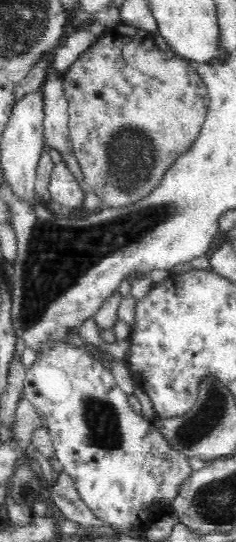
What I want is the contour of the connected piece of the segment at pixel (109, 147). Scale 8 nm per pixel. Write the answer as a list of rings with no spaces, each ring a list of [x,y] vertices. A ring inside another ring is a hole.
[[[125,23],[114,28],[107,28],[97,38],[95,43],[84,52],[81,52],[78,58],[60,75],[63,95],[67,100],[67,115],[69,118],[67,125],[74,156],[79,162],[79,168],[85,184],[96,191],[96,194],[100,197],[101,206],[105,208],[131,205],[135,201],[148,196],[150,192],[154,191],[154,188],[158,188],[158,184],[162,182],[166,170],[169,170],[174,161],[192,146],[194,139],[199,135],[199,130],[204,124],[205,116],[209,112],[209,94],[201,76],[182,57],[178,58],[173,54],[166,54],[158,50],[153,36],[154,33],[133,28]]]

